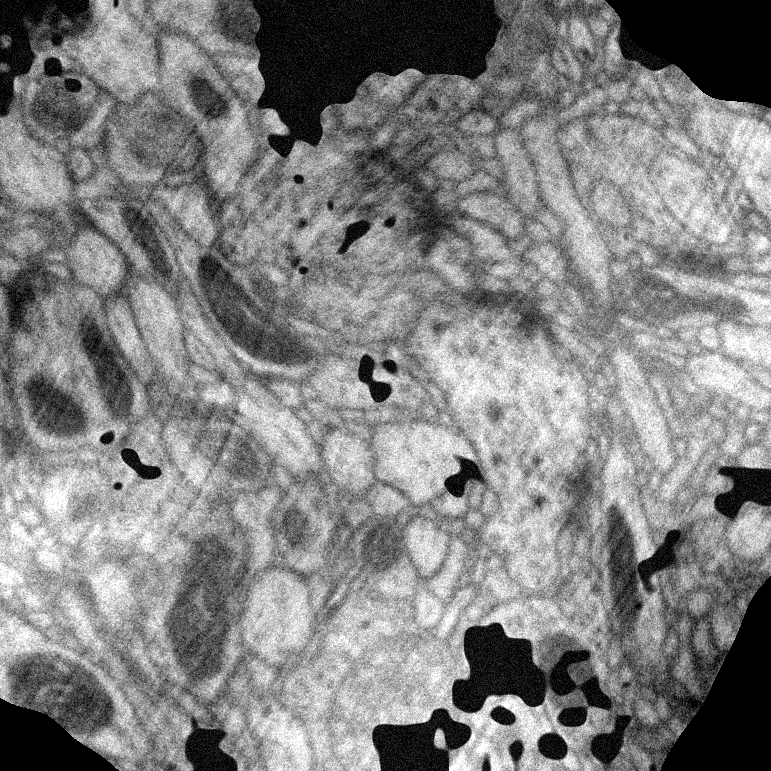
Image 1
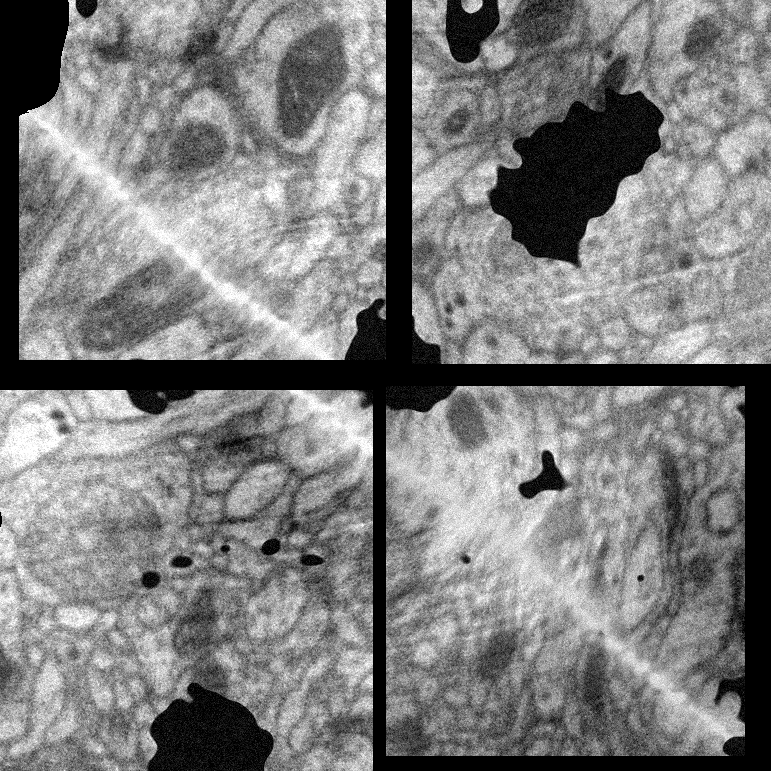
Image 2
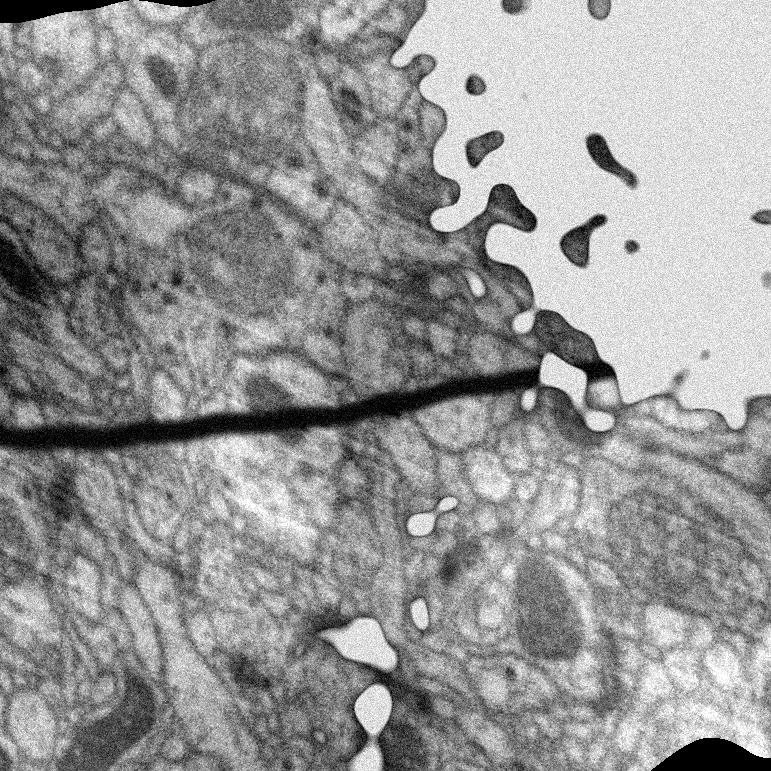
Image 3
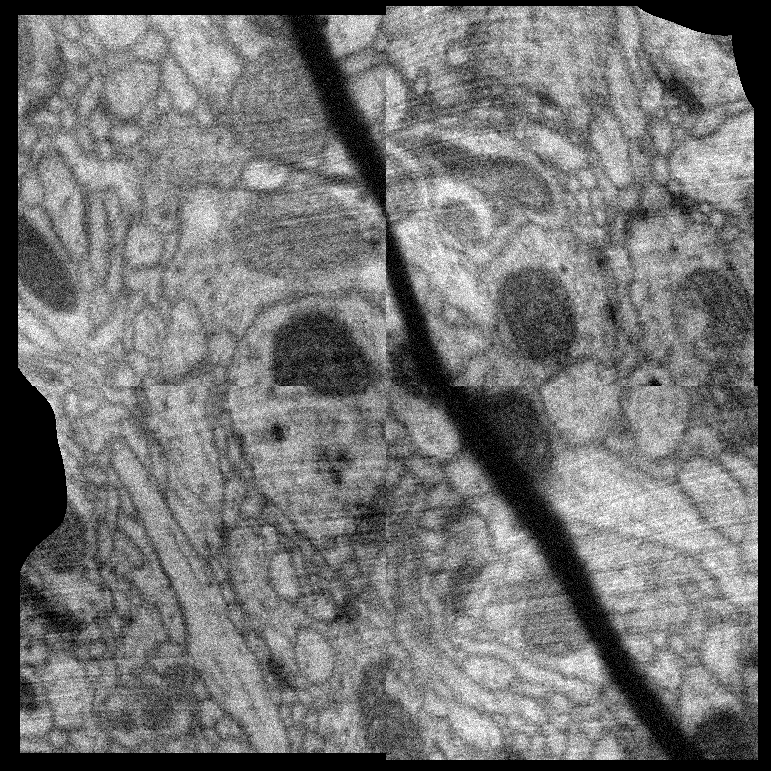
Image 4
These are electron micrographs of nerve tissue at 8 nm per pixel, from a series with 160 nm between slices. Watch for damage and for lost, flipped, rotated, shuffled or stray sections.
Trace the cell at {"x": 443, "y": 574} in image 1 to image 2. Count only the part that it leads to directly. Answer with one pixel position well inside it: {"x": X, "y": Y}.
{"x": 258, "y": 534}

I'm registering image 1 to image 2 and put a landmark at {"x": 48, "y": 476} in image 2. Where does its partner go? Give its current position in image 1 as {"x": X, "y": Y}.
{"x": 322, "y": 731}

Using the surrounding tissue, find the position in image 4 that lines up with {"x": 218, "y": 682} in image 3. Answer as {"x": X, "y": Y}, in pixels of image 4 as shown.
{"x": 254, "y": 671}

